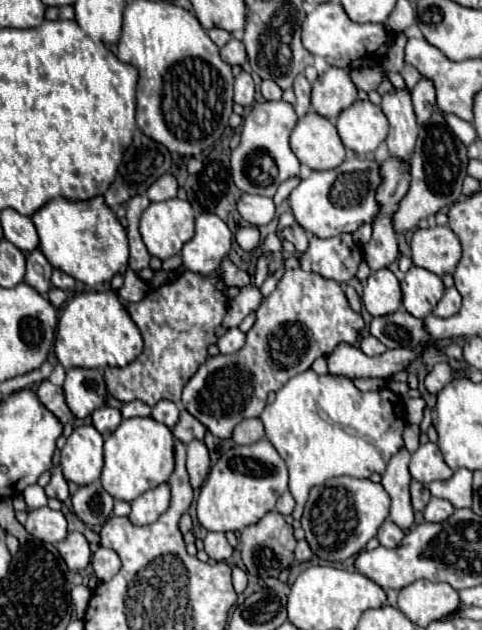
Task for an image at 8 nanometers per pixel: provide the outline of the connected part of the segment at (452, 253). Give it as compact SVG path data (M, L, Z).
M435 226L427 230L415 230L411 252L415 266L443 276L455 270L461 258L461 244L449 226Z

